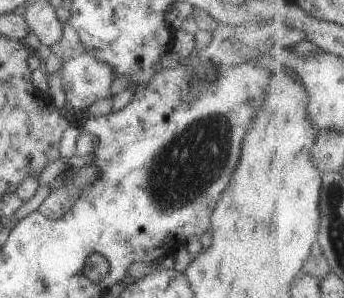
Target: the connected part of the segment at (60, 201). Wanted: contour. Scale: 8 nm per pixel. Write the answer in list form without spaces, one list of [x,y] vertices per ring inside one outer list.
[[[95,164],[84,165],[77,169],[70,168],[56,180],[55,186],[38,205],[38,212],[48,220],[62,218],[62,214],[68,212],[71,204],[78,198],[78,192],[86,184],[90,184],[96,176],[98,176],[98,170]]]

